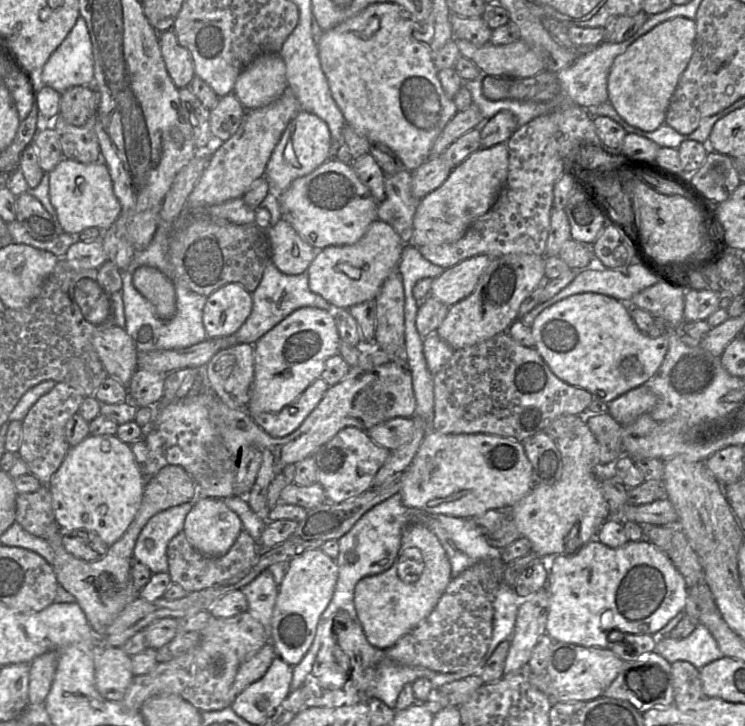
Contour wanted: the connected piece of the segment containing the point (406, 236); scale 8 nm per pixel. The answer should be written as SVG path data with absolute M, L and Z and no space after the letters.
M402 169L394 175L385 175L385 198L378 205L377 217L391 225L404 243L411 243L413 218L419 204L411 189L411 172Z

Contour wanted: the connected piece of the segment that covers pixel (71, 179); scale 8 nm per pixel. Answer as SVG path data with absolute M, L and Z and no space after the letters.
M63 158L49 173L49 197L61 227L71 235L79 235L90 227L107 230L122 212L108 167L103 161L85 164Z

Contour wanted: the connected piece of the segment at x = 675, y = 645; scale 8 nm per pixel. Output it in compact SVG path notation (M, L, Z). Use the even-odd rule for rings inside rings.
M701 623L686 638L673 639L668 636L657 638L654 651L670 664L687 661L698 670L723 657L716 640Z

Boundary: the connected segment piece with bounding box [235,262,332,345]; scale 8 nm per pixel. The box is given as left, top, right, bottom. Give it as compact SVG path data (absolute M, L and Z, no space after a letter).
M272 262L267 264L258 287L252 293L252 300L253 306L250 316L235 333L238 344L247 343L254 345L262 336L300 308L332 309L331 305L324 298L309 289L307 272L298 275L286 275L280 272Z

